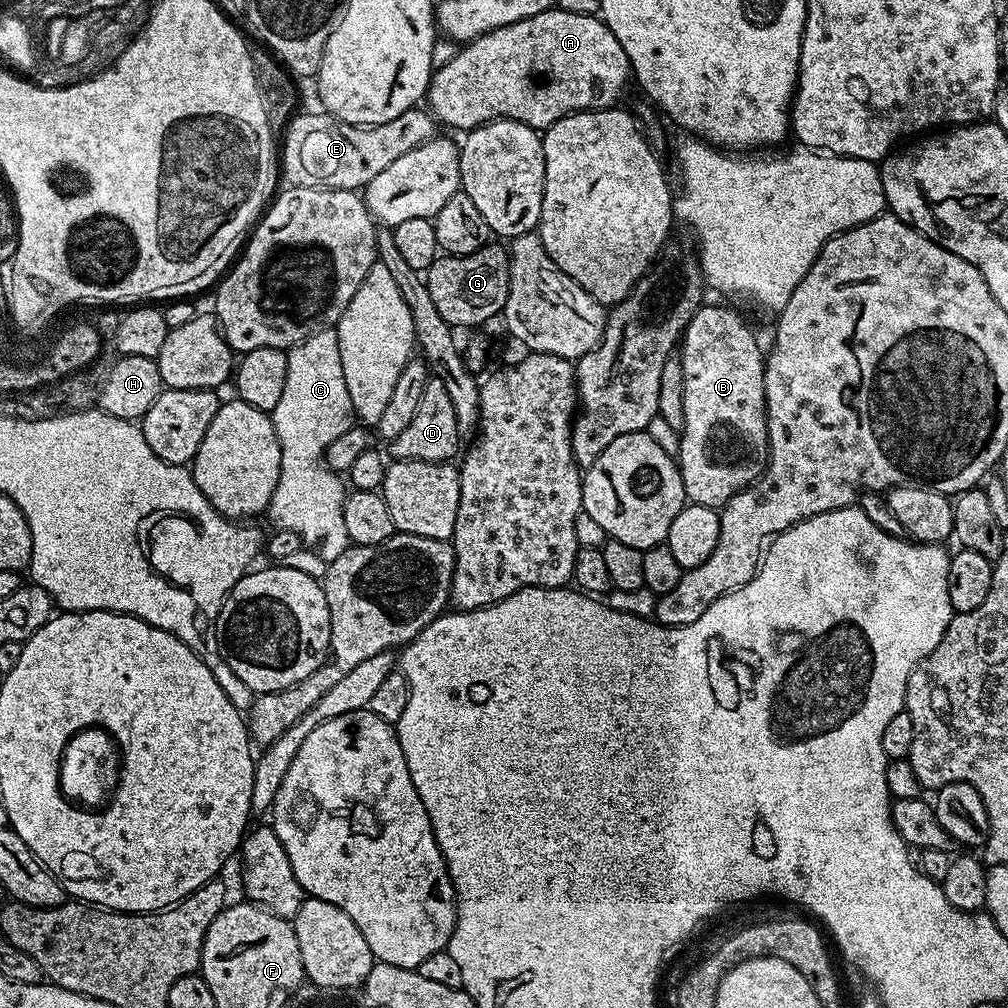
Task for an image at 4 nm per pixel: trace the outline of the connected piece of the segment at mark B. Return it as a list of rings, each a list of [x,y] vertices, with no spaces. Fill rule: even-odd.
[[[709,302],[701,303],[700,308],[690,318],[690,322],[686,326],[682,337],[682,347],[678,352],[678,358],[682,362],[684,409],[686,410],[684,427],[679,433],[680,454],[678,457],[678,467],[680,470],[680,477],[682,478],[685,497],[693,504],[701,504],[707,508],[719,510],[723,508],[727,500],[734,498],[734,494],[743,492],[744,489],[749,488],[753,482],[760,479],[760,475],[764,473],[765,468],[768,466],[768,415],[766,414],[766,390],[764,389],[764,362],[766,356],[762,348],[760,352],[759,346],[756,345],[755,334],[744,325],[743,320],[734,309],[723,308],[720,304],[708,303]]]

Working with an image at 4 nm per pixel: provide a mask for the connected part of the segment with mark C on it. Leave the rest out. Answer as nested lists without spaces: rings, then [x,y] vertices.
[[[321,328],[300,344],[287,349],[287,353],[286,386],[282,390],[282,398],[278,398],[278,406],[274,406],[270,413],[282,450],[282,466],[278,486],[268,504],[266,516],[267,519],[273,520],[276,528],[285,528],[302,537],[305,545],[309,549],[316,548],[317,554],[322,558],[321,561],[327,562],[338,558],[338,554],[342,554],[350,547],[346,534],[346,518],[342,518],[346,484],[324,462],[324,452],[330,446],[330,442],[334,442],[334,438],[342,438],[342,434],[346,434],[346,430],[353,427],[354,413],[350,402],[350,390],[346,390],[346,374],[342,374],[342,354],[338,350],[338,338],[332,328]]]

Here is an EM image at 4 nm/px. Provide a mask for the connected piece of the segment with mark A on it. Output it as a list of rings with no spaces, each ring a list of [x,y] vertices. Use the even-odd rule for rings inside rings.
[[[559,6],[548,8],[542,14],[534,14],[530,18],[514,22],[510,26],[502,26],[498,30],[490,30],[478,37],[477,40],[467,41],[461,48],[464,49],[461,52],[454,53],[441,68],[439,65],[433,71],[432,81],[428,83],[426,104],[441,125],[449,124],[452,128],[464,128],[463,130],[481,128],[484,124],[490,123],[491,120],[517,120],[531,128],[546,130],[551,124],[558,122],[562,117],[568,116],[572,112],[582,112],[591,108],[611,108],[619,105],[621,103],[620,95],[623,94],[624,87],[627,86],[628,80],[630,84],[630,81],[633,79],[632,63],[630,58],[626,58],[626,50],[622,50],[622,42],[618,42],[618,38],[611,32],[608,25],[604,23],[599,15],[570,14]]]

